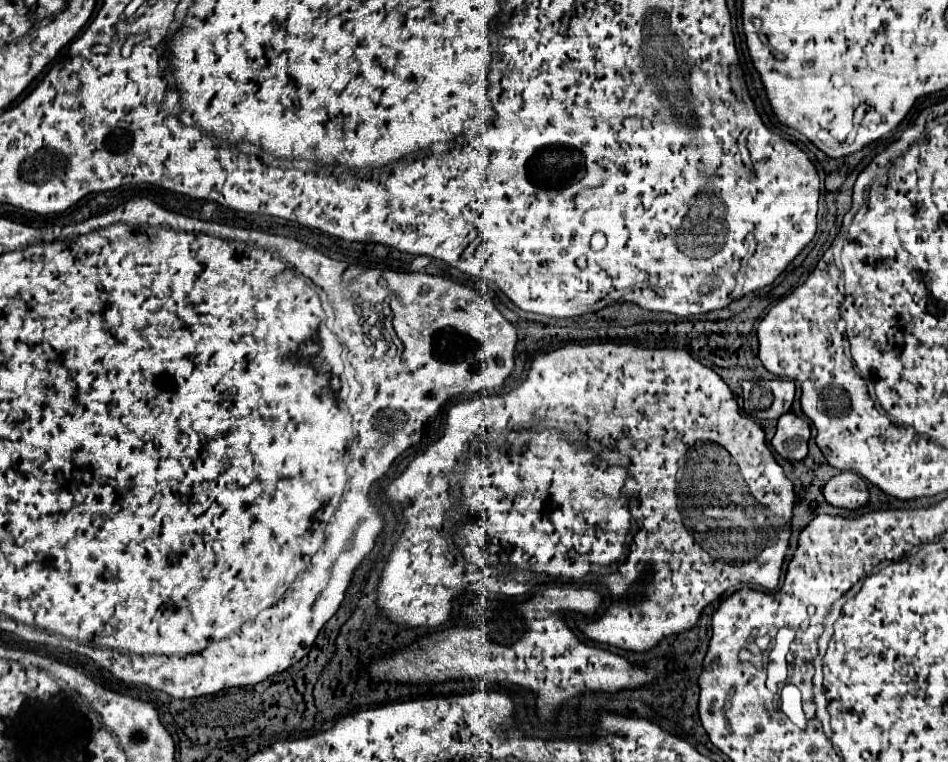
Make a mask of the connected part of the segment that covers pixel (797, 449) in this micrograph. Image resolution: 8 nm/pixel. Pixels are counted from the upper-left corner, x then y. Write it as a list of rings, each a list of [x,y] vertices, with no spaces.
[[[784,413],[778,419],[778,431],[772,439],[776,453],[788,461],[802,461],[808,455],[810,425],[794,413]]]

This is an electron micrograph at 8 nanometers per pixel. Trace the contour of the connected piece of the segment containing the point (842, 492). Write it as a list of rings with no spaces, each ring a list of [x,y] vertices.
[[[840,473],[832,477],[824,485],[822,493],[824,493],[826,503],[830,503],[832,507],[848,509],[848,511],[856,511],[864,507],[870,499],[866,481],[856,473]]]

